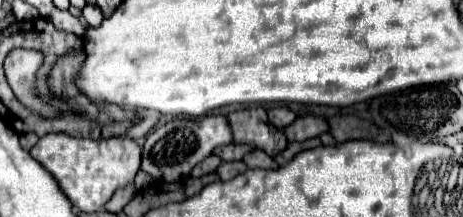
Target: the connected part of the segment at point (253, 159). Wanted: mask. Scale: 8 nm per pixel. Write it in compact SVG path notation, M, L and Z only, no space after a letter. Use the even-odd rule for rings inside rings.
M259 149L247 153L247 155L243 157L243 161L247 163L247 167L253 167L253 169L257 169L257 167L263 167L263 169L277 169L277 167L279 167L279 165L273 161L273 157L265 155L265 153L259 151Z

